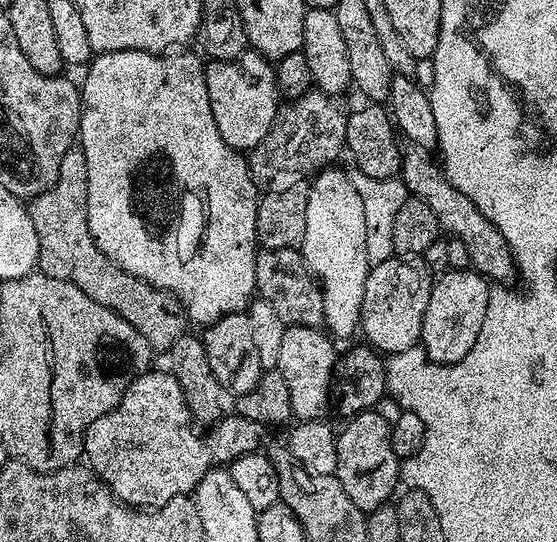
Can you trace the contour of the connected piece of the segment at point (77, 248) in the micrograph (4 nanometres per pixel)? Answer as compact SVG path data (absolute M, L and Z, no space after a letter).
M73 146L61 162L54 186L34 197L29 204L31 221L39 239L38 271L49 278L73 282L73 286L77 286L77 290L85 290L93 302L101 302L101 306L125 318L125 322L129 322L137 334L151 343L152 349L170 350L173 342L188 331L187 311L172 292L154 288L149 282L121 270L109 262L101 250L97 250L97 242L93 242L93 234L89 234L88 198L89 166L82 147Z

